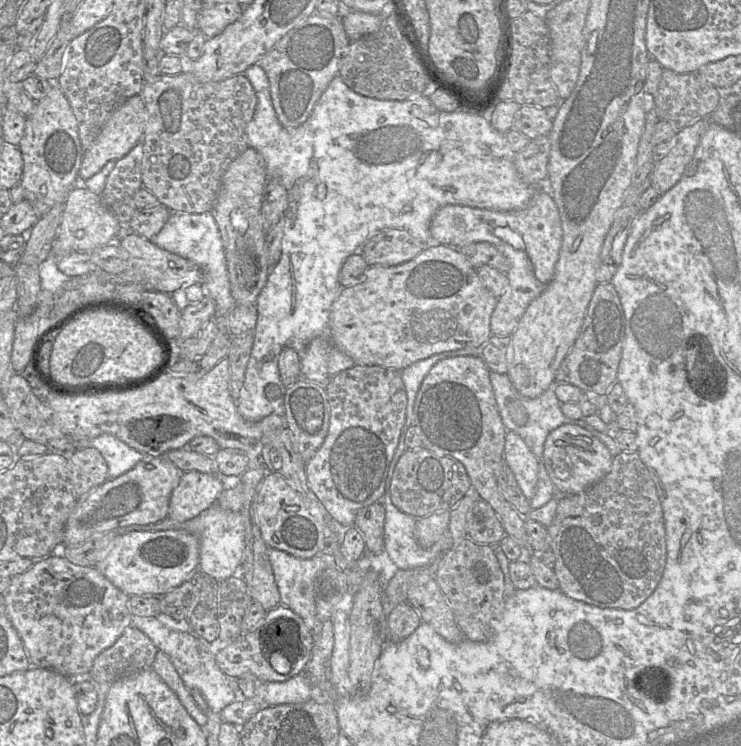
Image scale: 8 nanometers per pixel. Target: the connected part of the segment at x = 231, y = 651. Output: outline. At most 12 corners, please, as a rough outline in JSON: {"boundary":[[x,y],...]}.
{"boundary":[[282,603],[216,655],[232,677],[305,673],[314,644]]}

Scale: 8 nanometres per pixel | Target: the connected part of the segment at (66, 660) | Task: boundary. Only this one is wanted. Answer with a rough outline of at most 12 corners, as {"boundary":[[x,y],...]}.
{"boundary":[[34,560],[2,596],[31,665],[71,679],[131,626],[96,567]]}

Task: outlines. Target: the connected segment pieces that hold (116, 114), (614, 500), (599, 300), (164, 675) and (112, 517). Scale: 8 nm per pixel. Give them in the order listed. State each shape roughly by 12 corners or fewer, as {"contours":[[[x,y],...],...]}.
{"contours":[[[140,95],[123,101],[84,152],[79,180],[124,157],[142,137]],[[620,452],[547,530],[559,591],[631,611],[667,563],[655,482]],[[597,283],[555,383],[606,396],[617,382],[625,317]],[[158,650],[151,668],[176,694],[196,723],[208,714],[199,708],[170,658]],[[166,456],[77,499],[62,546],[166,519],[183,471]]]}

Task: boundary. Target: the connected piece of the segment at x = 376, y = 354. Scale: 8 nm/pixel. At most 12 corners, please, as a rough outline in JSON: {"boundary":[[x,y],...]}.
{"boundary":[[458,249],[369,266],[331,341],[402,371],[480,349],[498,299]]}

